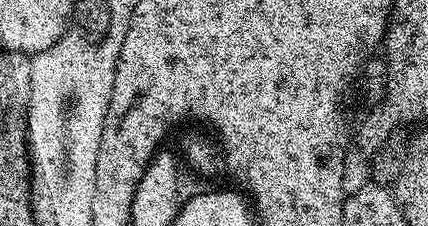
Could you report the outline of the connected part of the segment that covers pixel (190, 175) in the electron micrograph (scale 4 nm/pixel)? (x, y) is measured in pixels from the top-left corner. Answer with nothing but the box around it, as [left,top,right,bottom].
[147,113,251,196]

